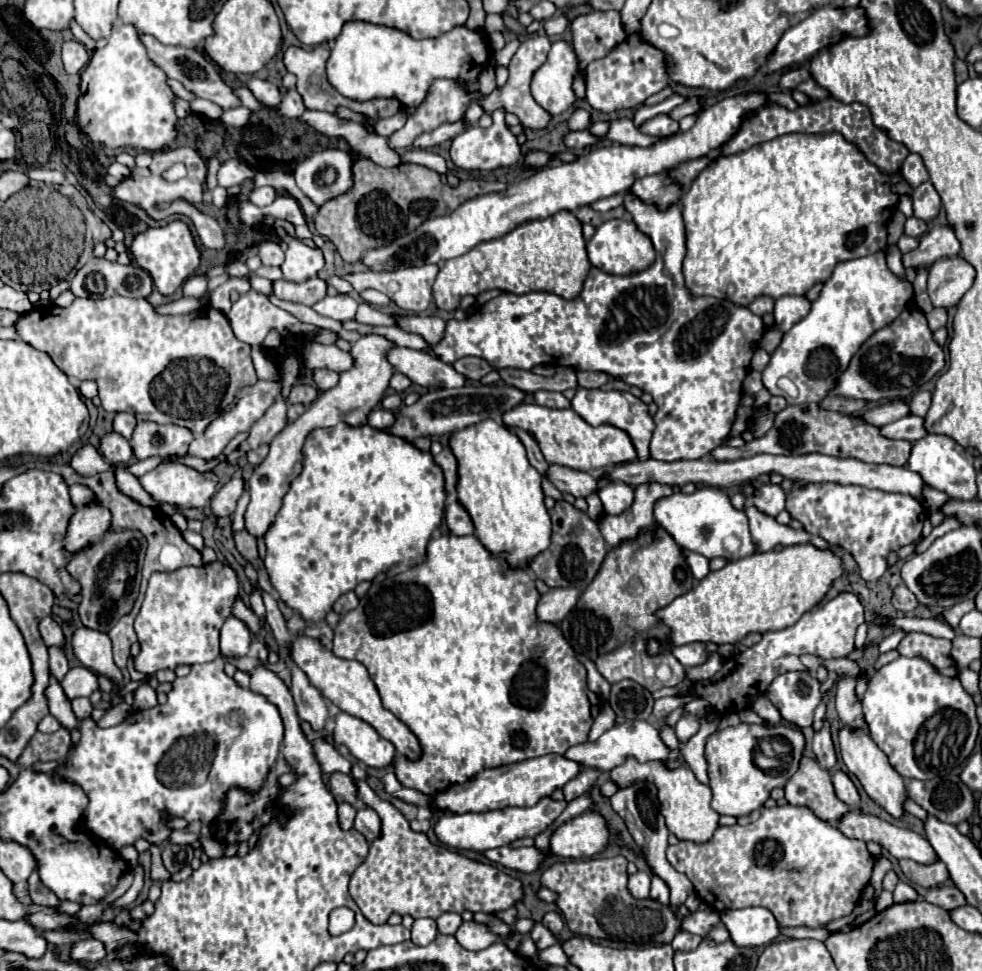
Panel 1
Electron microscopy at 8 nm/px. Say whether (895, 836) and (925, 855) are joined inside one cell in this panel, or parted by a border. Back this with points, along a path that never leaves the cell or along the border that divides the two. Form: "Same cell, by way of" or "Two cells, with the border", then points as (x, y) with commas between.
Same cell, by way of (921, 847)

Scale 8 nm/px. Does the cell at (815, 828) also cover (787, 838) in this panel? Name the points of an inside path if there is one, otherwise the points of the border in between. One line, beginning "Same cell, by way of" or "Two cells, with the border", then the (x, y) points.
Same cell, by way of (786, 836)

